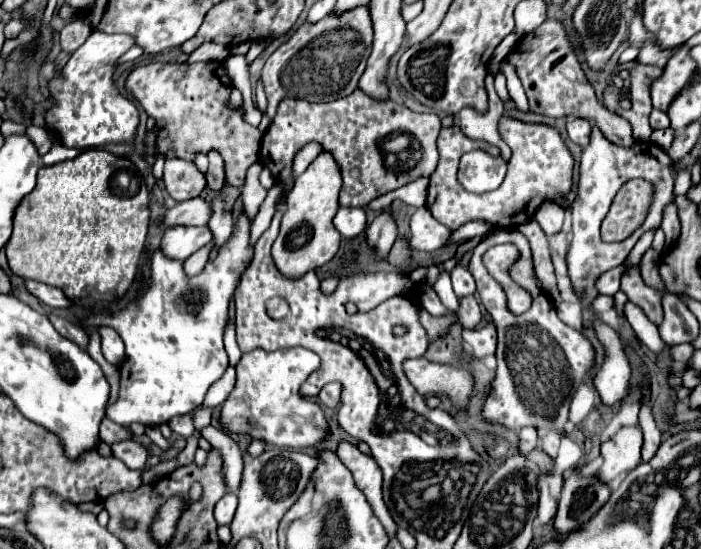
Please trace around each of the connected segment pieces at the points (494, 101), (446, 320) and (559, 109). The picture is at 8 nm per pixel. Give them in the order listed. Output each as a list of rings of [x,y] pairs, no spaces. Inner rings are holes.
[[[492,73],[486,75],[484,83],[486,83],[486,93],[488,93],[488,109],[478,111],[474,107],[464,107],[458,113],[458,125],[466,137],[470,137],[472,141],[484,141],[484,143],[496,145],[504,153],[504,159],[508,159],[510,151],[504,145],[504,141],[500,139],[500,135],[496,133],[498,119],[504,113],[504,103],[500,101],[500,97],[496,97]]]
[[[426,311],[420,313],[420,323],[424,325],[430,341],[436,339],[438,335],[446,333],[446,329],[448,329],[454,321],[456,321],[456,319],[452,319],[452,317],[432,317],[432,315],[428,315]]]
[[[544,21],[534,33],[524,35],[506,57],[512,65],[516,65],[518,75],[522,79],[524,91],[530,101],[530,111],[542,113],[548,117],[564,117],[574,115],[582,119],[594,119],[602,133],[620,147],[632,147],[636,141],[632,137],[632,125],[616,113],[610,113],[594,95],[592,85],[586,81],[580,61],[572,51],[572,45],[566,37],[564,27],[558,21]]]

